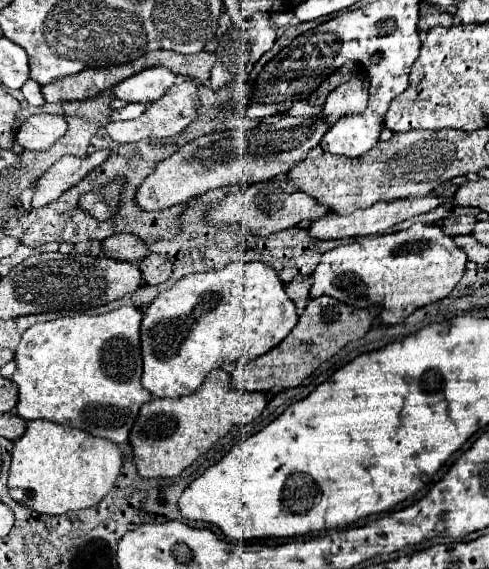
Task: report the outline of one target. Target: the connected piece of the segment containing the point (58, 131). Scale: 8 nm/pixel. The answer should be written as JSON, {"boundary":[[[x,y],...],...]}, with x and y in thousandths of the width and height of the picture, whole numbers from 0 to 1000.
{"boundary":[[[76,200],[47,211],[35,225],[35,250],[55,264],[96,264],[137,232],[133,204]]]}

